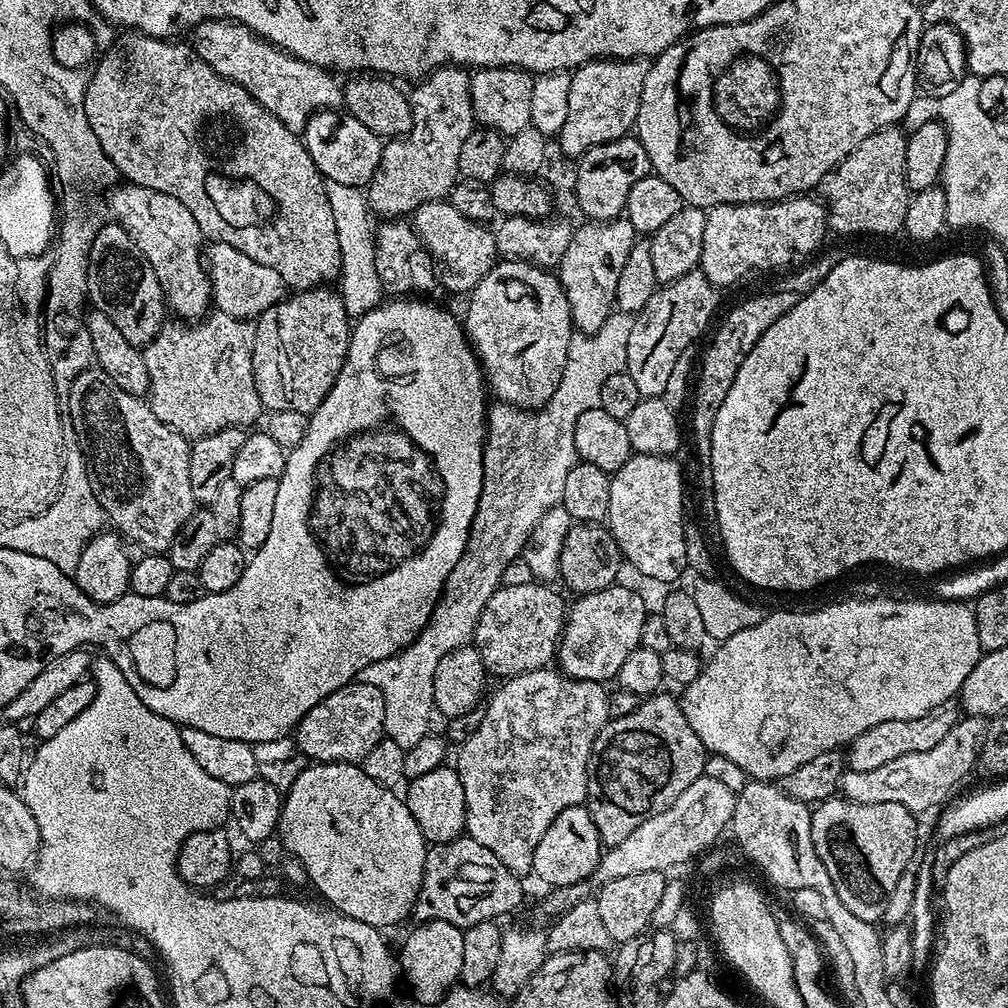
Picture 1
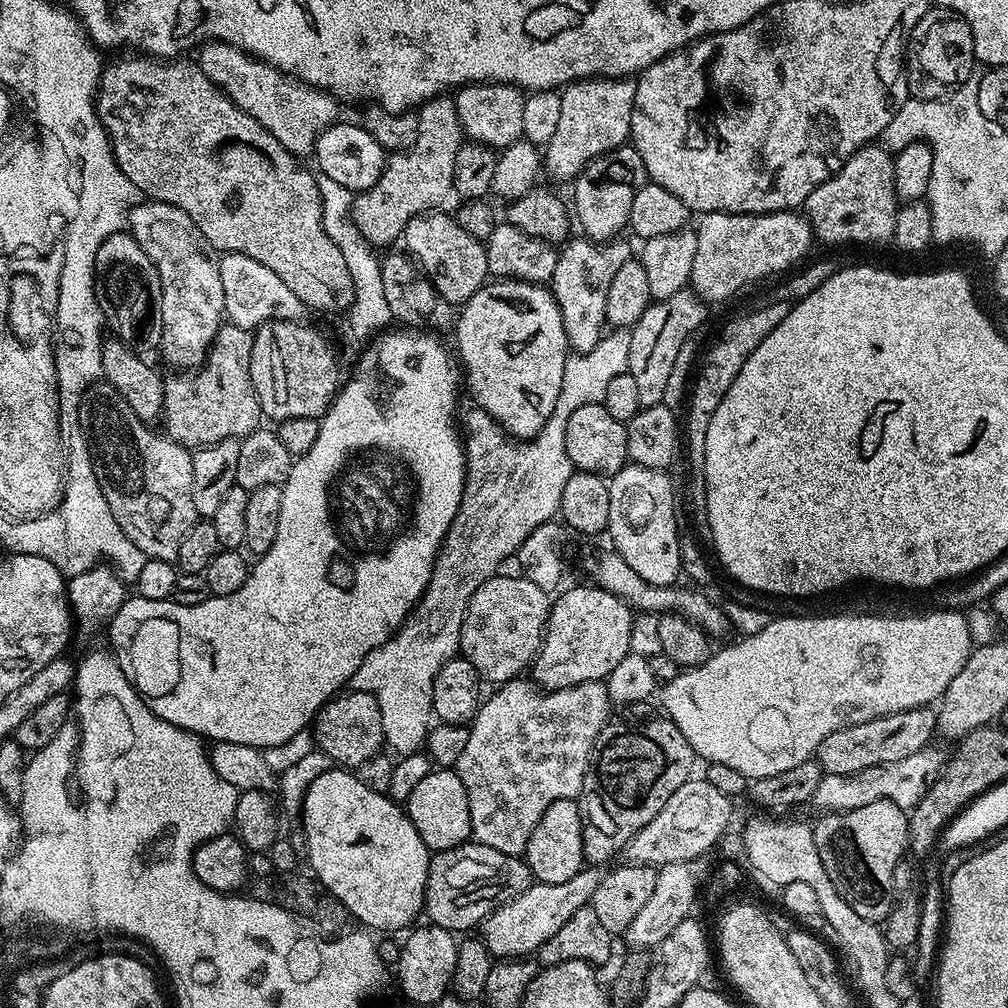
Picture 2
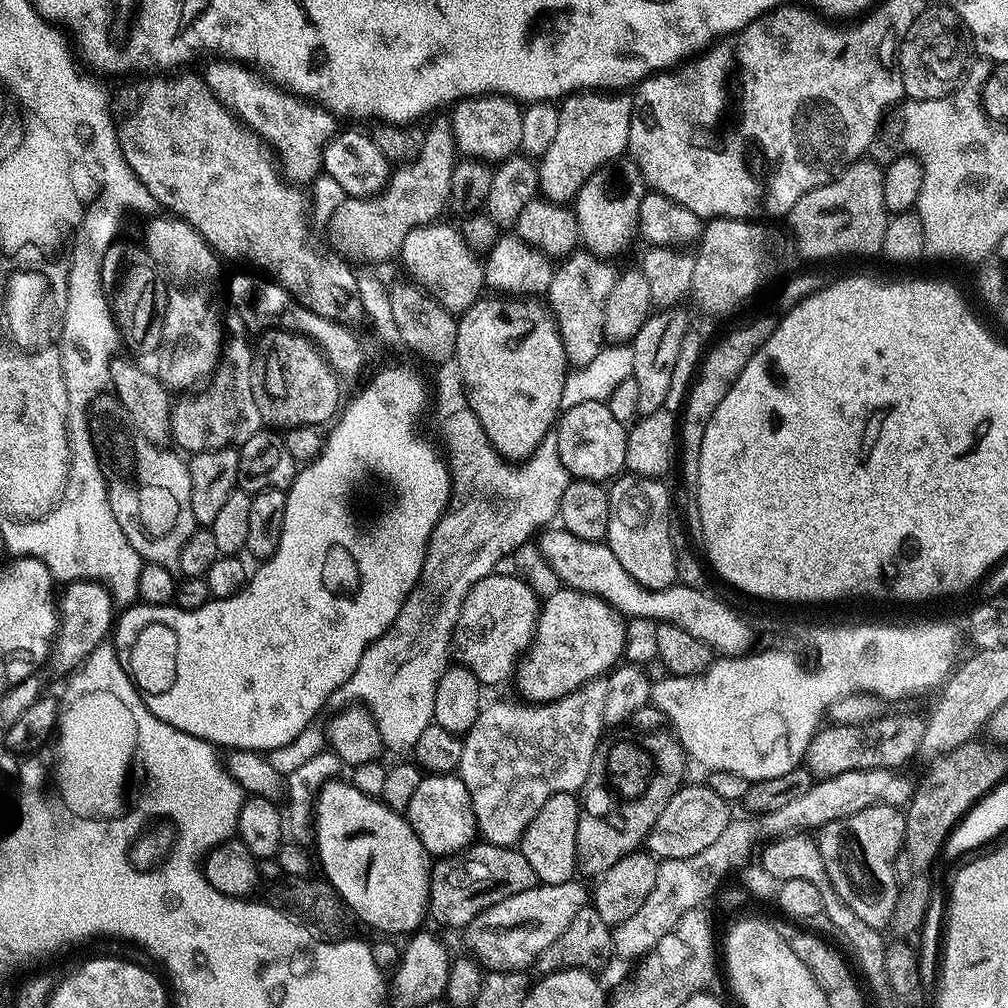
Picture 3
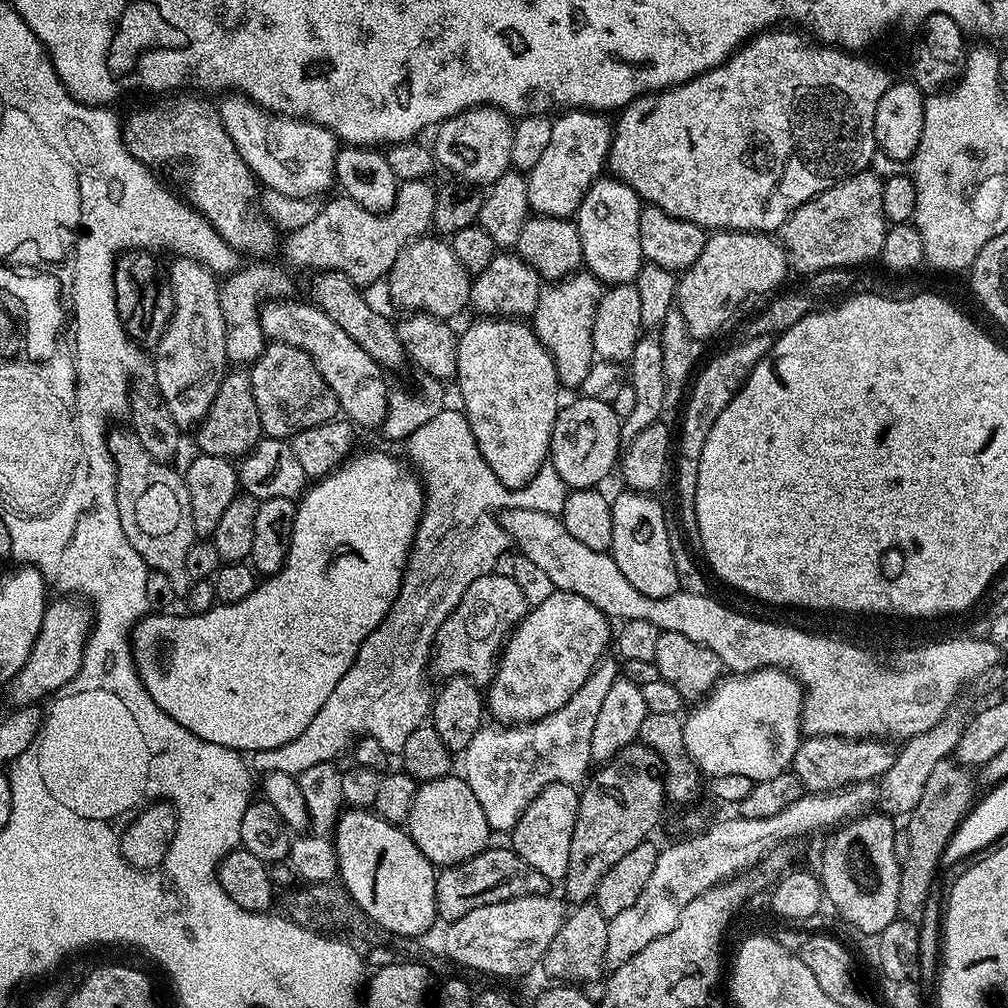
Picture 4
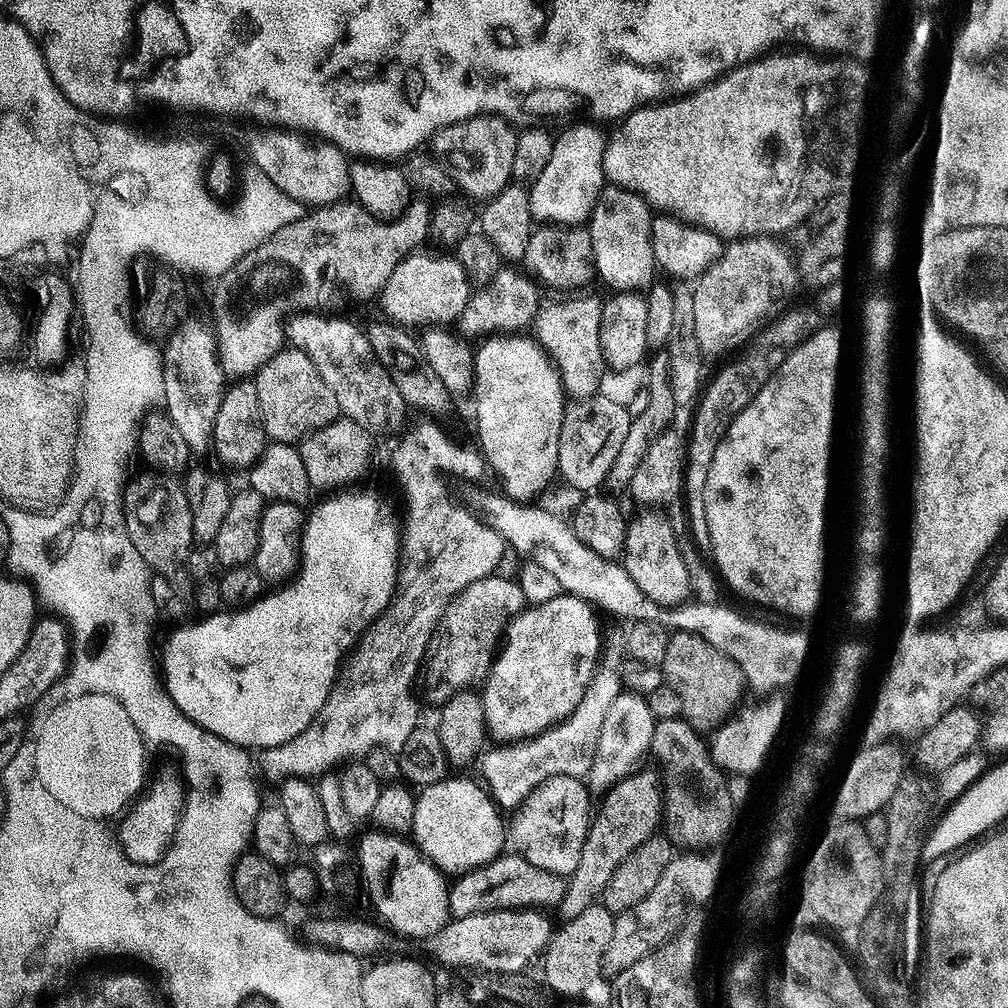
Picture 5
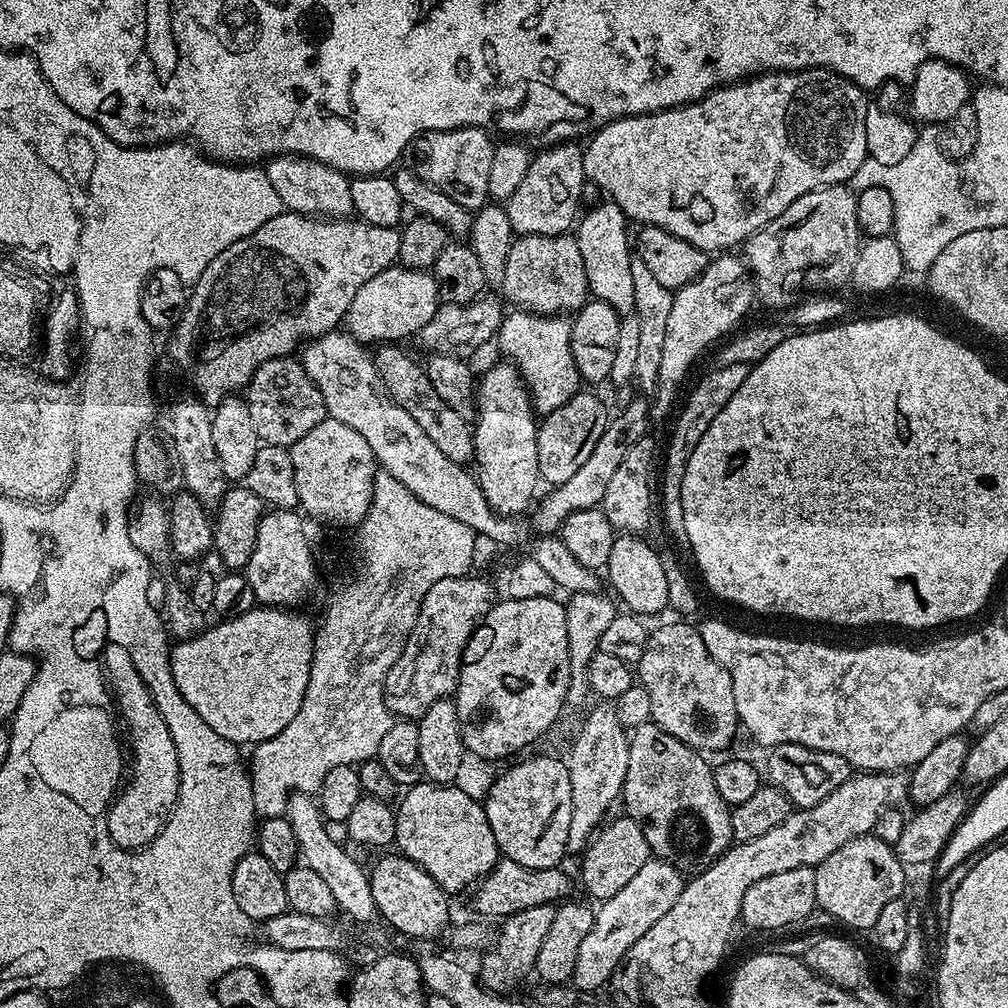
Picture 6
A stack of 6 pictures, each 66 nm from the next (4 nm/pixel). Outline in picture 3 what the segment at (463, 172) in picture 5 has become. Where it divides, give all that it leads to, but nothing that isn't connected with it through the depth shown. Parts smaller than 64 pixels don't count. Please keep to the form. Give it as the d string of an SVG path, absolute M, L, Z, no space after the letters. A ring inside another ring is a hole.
M499 94L469 96L457 100L451 112L452 142L461 157L499 162L520 152L522 108L511 96Z

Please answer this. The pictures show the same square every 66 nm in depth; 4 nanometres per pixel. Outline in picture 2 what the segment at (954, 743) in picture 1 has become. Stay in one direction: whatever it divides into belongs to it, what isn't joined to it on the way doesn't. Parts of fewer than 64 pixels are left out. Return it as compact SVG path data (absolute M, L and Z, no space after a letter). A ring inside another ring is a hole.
M929 746L918 750L918 754L910 754L910 758L898 758L898 762L870 766L854 774L824 774L816 783L810 804L811 807L816 807L820 814L858 810L859 807L883 800L911 810L918 806L918 802L928 792L928 787L944 771L945 763L946 756L943 756L936 746Z

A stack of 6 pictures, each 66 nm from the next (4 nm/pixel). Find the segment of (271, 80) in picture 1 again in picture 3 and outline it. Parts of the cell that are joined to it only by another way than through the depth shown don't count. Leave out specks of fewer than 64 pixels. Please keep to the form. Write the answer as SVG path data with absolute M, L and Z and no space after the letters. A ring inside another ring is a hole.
M223 58L214 62L202 72L202 78L218 102L235 113L240 123L255 132L271 149L287 183L293 186L311 185L324 167L324 147L337 135L337 117L315 103L276 87L249 67Z

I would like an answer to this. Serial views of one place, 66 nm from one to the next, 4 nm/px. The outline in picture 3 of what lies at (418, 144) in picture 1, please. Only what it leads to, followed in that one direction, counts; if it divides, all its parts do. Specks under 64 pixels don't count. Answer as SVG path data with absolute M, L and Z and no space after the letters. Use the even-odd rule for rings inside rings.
M447 119L436 120L424 132L422 154L409 164L399 165L389 175L383 192L371 198L346 198L326 221L328 236L341 257L360 264L380 264L383 260L399 257L402 242L410 230L422 227L441 219L448 208L448 197L452 194L452 165L457 163L458 153L452 142L452 125Z

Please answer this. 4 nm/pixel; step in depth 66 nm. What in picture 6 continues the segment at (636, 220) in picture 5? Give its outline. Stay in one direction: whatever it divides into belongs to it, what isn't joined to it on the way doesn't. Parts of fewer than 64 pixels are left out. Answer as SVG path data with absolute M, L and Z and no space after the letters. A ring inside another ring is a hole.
M605 202L597 208L585 211L574 228L578 250L582 250L582 262L586 266L588 291L593 297L609 304L620 317L631 317L636 311L634 302L634 244L628 241L630 221L617 204Z

